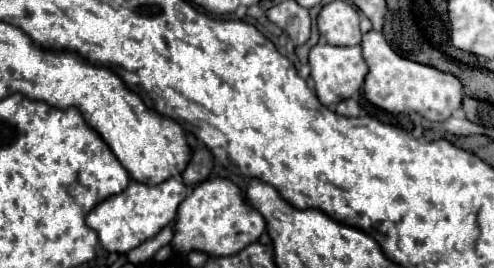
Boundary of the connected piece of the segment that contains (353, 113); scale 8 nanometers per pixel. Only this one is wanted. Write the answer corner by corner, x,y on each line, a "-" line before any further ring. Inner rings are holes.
344,99
336,105
336,113
342,117
358,117
360,115
360,105
356,99

